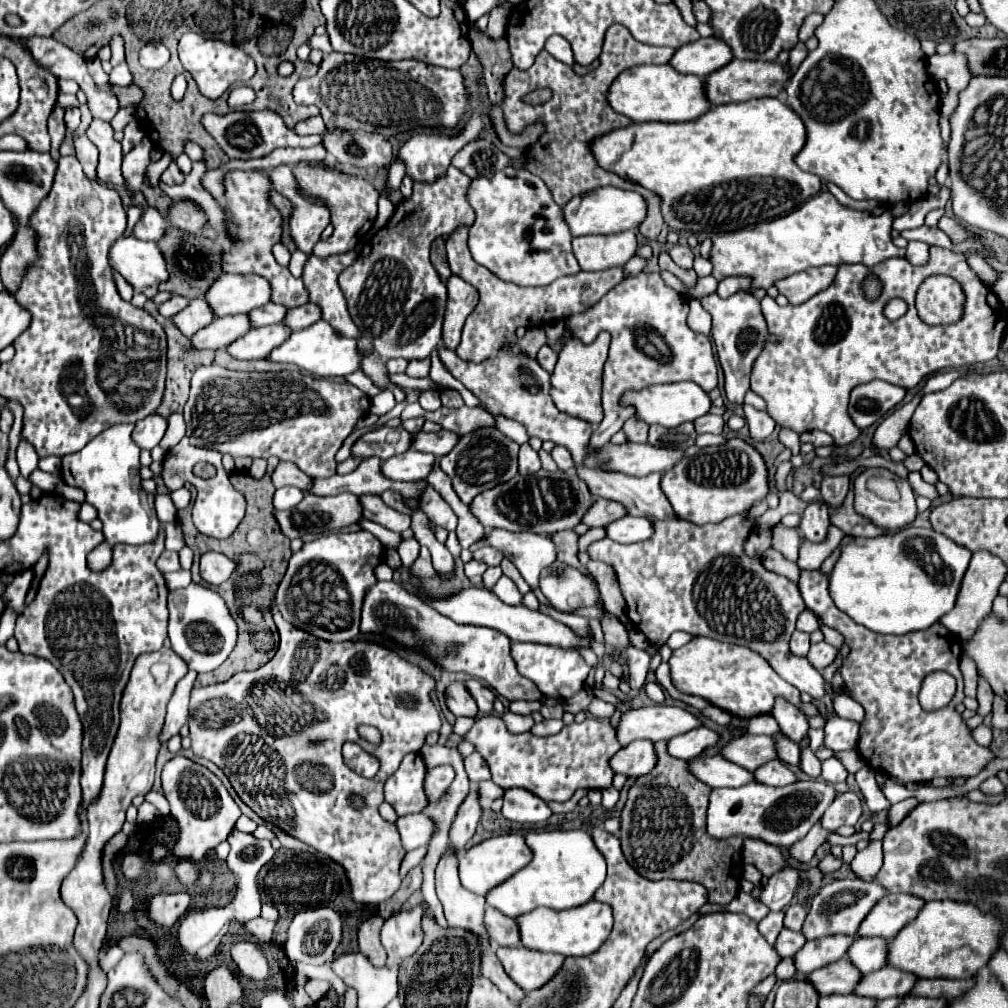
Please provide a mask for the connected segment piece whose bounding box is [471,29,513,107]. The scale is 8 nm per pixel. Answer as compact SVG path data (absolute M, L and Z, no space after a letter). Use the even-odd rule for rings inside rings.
M471 29L471 43L473 51L477 53L481 65L483 65L483 75L485 75L485 85L487 85L487 96L490 103L500 107L505 93L503 93L503 77L511 71L511 53L507 41L491 41L487 35L479 29Z

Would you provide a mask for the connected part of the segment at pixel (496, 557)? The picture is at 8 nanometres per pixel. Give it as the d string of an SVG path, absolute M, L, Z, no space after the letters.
M481 547L481 549L477 549L473 553L473 559L479 559L479 561L483 561L487 565L499 565L503 555L495 547Z

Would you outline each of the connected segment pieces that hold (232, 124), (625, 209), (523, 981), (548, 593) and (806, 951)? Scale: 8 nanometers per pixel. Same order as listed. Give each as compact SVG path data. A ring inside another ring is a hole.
M269 109L263 111L233 111L227 115L205 115L203 117L205 129L213 135L213 139L219 143L219 147L231 157L231 159L255 159L265 157L277 147L312 147L321 143L321 135L299 136L289 129L283 119ZM273 147L273 149L271 149Z
M603 187L603 189L595 189L591 193L573 197L573 201L569 201L563 207L563 215L565 215L565 221L571 225L573 237L597 235L597 233L607 235L607 233L621 233L621 231L633 231L633 229L637 231L639 225L647 217L647 201L643 199L643 195L639 195L635 191Z
M499 947L497 957L507 969L507 975L527 991L535 991L551 981L565 961L559 953L543 953L525 947Z
M555 561L541 573L541 593L561 611L575 611L599 603L597 585L577 569Z
M829 935L807 941L803 949L795 955L797 975L807 975L815 969L821 969L823 965L845 957L855 939L859 939L859 935Z

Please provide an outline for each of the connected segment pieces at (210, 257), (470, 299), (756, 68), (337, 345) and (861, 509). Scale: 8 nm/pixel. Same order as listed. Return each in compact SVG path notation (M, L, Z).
M167 227L167 233L157 245L159 249L163 249L167 257L167 269L171 269L169 281L159 287L161 291L173 291L175 295L183 295L187 299L203 297L207 289L213 285L213 281L223 275L223 269L221 269L223 247L215 239L207 239L203 235L197 237L197 235L183 233L181 229L175 229L175 227Z
M451 275L447 279L447 289L449 289L449 299L447 299L447 313L443 323L443 343L449 349L455 349L461 341L465 319L469 317L469 313L475 309L479 301L479 293L471 283L463 281L457 275Z
M733 59L731 65L725 65L719 69L719 73L711 73L707 77L707 97L713 105L723 105L723 103L739 103L739 101L749 101L755 97L777 97L787 81L791 79L791 67L781 65L777 61L739 61Z
M317 321L303 331L295 331L283 345L279 345L279 349L273 349L267 359L277 363L295 363L317 377L345 377L361 369L363 351L357 347L357 339L339 335L327 321Z
M871 469L869 471L863 471L853 481L855 511L859 515L865 515L867 519L875 521L875 525L885 527L889 531L901 529L901 527L909 525L915 519L915 515L917 515L915 493L911 489L909 481L893 475L893 481L895 481L897 489L903 491L903 495L899 497L899 501L889 501L889 499L879 497L871 489L867 489L867 473L873 473L873 471Z

